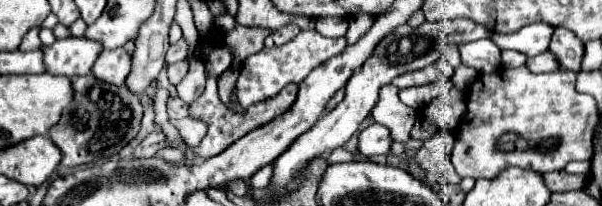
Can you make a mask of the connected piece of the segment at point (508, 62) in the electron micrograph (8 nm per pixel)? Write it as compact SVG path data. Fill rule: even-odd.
M503 50L503 68L519 68L525 66L525 56L521 52L511 52L511 50Z

